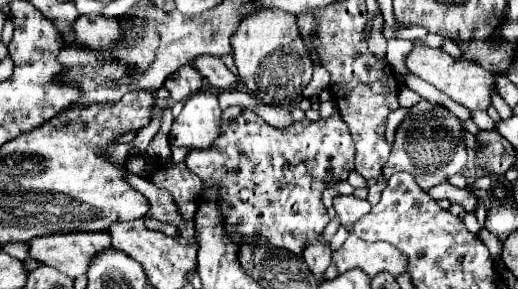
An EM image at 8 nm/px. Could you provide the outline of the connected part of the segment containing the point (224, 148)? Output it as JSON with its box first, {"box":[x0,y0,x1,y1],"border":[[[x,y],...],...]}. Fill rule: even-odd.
{"box":[186,106,354,256],"border":[[[230,106],[222,112],[222,130],[216,144],[212,144],[208,152],[190,152],[186,166],[204,180],[204,186],[222,186],[222,214],[226,220],[226,232],[232,240],[238,244],[280,246],[300,256],[304,246],[322,234],[330,222],[320,196],[330,180],[348,178],[348,172],[354,168],[354,140],[344,120],[340,120],[340,114],[318,122],[304,118],[286,128],[274,128],[250,109]]]}

